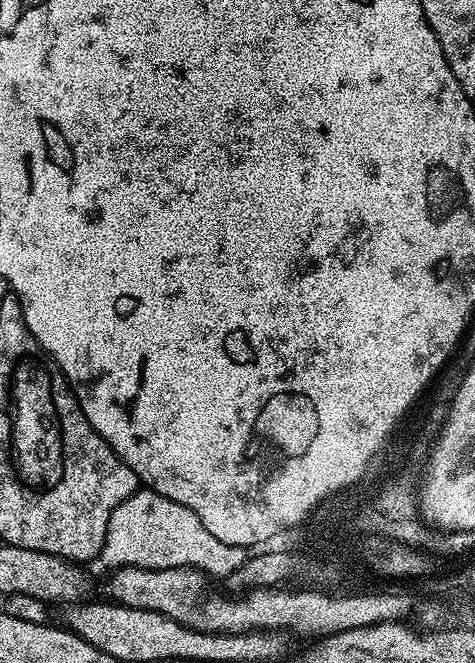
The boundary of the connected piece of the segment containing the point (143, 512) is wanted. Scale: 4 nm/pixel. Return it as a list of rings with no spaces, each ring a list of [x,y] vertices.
[[[137,490],[133,496],[126,498],[122,506],[110,514],[110,526],[106,526],[106,542],[102,546],[98,557],[99,563],[105,564],[105,569],[125,568],[192,568],[207,574],[209,577],[220,576],[226,578],[234,570],[238,570],[242,563],[242,549],[230,546],[226,542],[218,542],[206,526],[202,526],[202,518],[194,514],[186,506],[166,498],[162,494],[151,490]]]

